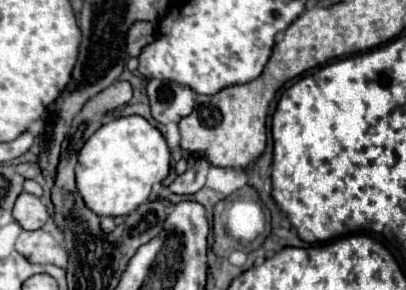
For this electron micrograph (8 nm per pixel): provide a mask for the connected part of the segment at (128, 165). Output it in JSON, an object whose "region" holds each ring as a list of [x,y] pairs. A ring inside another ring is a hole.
{"region":[[[140,115],[116,117],[102,125],[80,149],[76,185],[88,209],[100,217],[130,215],[146,203],[156,183],[170,173],[170,149],[162,133]]]}

